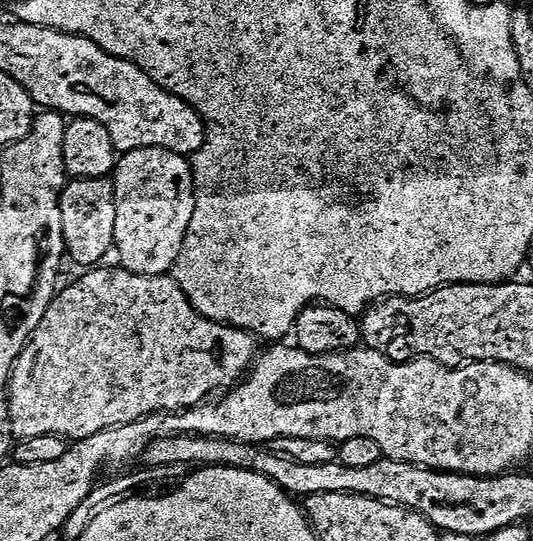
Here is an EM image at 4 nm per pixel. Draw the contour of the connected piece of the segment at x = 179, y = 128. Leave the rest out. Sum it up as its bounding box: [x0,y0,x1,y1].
[89,66,207,157]

